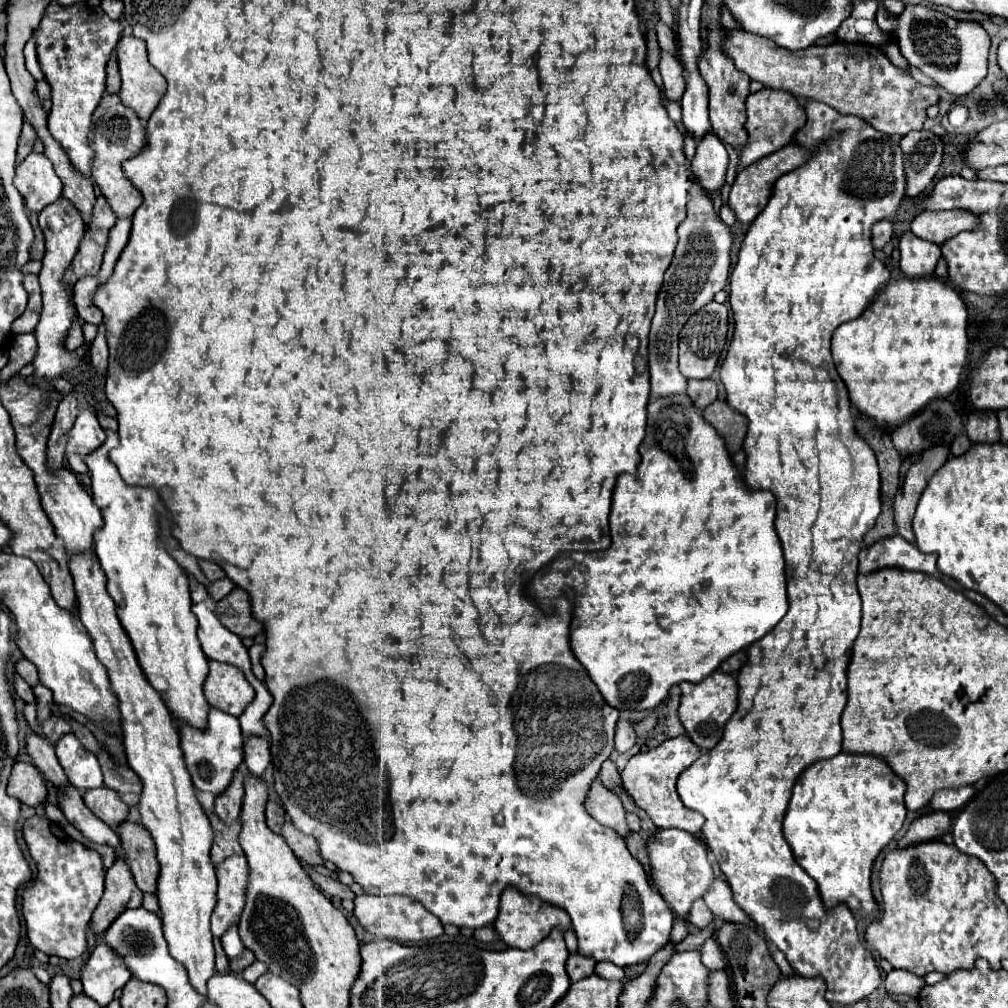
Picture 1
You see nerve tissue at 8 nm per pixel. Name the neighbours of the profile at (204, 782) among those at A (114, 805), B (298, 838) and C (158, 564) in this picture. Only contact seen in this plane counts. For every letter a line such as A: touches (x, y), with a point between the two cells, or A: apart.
A: apart
B: apart
C: touches (198, 728)

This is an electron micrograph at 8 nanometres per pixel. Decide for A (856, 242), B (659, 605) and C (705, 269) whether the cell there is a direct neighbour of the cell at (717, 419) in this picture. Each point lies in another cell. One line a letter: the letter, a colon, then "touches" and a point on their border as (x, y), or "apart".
A: touches (743, 415)
B: touches (717, 432)
C: apart

